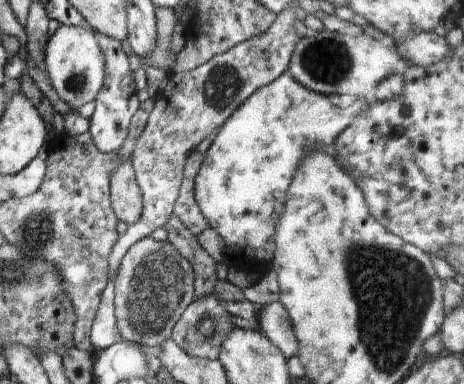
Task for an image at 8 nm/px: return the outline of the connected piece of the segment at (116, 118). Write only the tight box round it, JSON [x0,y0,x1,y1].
[89,32,140,153]

